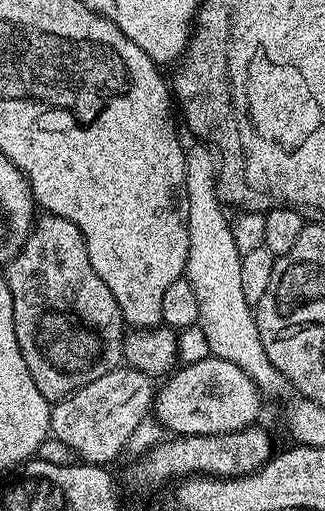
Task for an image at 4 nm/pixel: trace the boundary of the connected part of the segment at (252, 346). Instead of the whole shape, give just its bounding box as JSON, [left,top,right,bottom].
[184,143,290,396]

